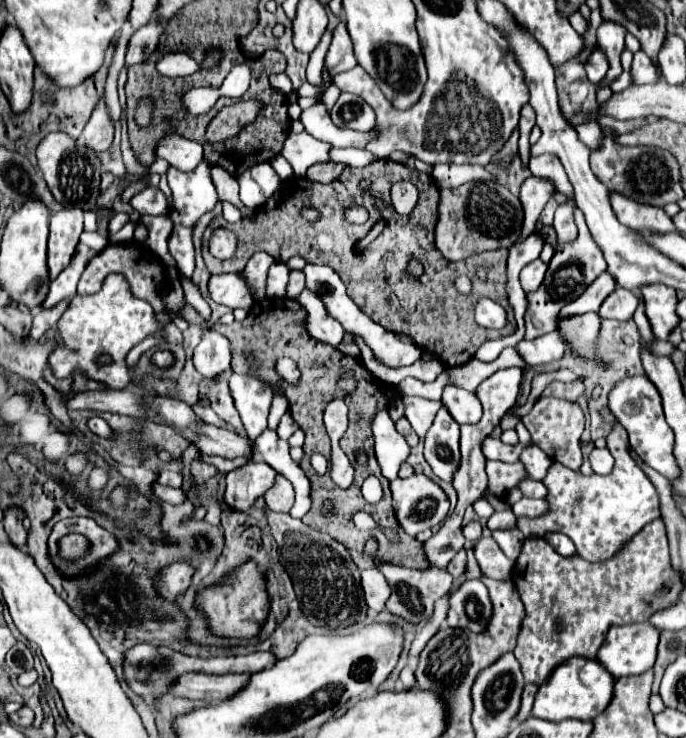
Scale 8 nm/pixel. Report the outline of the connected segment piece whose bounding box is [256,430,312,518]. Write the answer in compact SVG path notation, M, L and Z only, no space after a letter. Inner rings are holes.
M266 430L260 438L256 438L256 452L266 464L270 464L286 480L290 480L290 484L294 486L294 492L296 492L296 502L290 510L290 516L304 518L304 514L312 506L310 480L308 480L306 472L300 468L300 464L290 458L288 442L280 440L274 430Z

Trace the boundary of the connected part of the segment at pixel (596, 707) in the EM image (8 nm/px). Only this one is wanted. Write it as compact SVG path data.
M570 658L570 662L560 664L548 682L538 688L532 714L536 718L560 722L566 718L576 720L594 720L600 712L606 710L608 702L612 700L612 686L614 676L594 658Z

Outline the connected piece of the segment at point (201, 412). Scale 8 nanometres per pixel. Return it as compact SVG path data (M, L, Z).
M195 403L192 408L196 410L196 414L198 414L202 420L206 420L206 422L210 422L210 424L216 424L216 426L220 426L220 428L226 426L226 424L222 424L222 420L210 410L210 407L201 406L200 404Z

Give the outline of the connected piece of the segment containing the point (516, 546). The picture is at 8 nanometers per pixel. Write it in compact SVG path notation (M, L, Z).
M518 529L494 530L494 532L492 532L492 538L498 542L498 546L502 548L502 552L504 552L510 560L516 560L516 558L518 558L525 539L525 537L522 536L522 532Z

